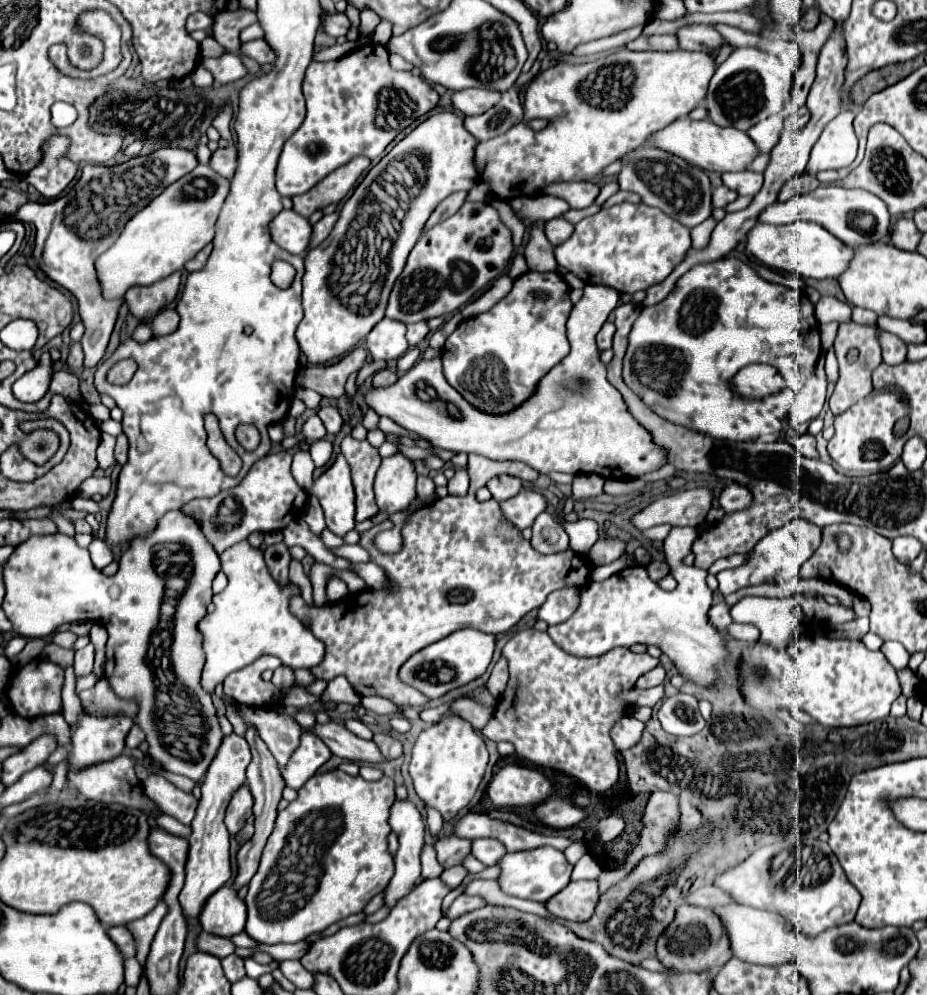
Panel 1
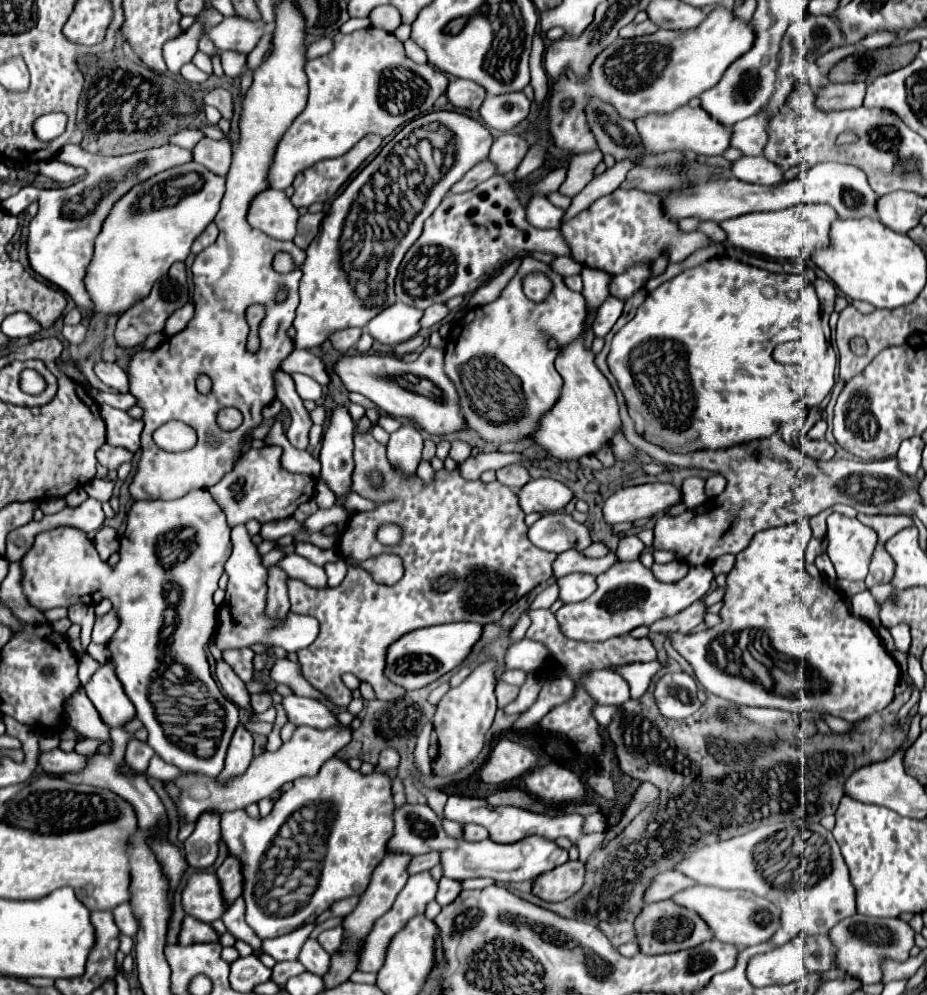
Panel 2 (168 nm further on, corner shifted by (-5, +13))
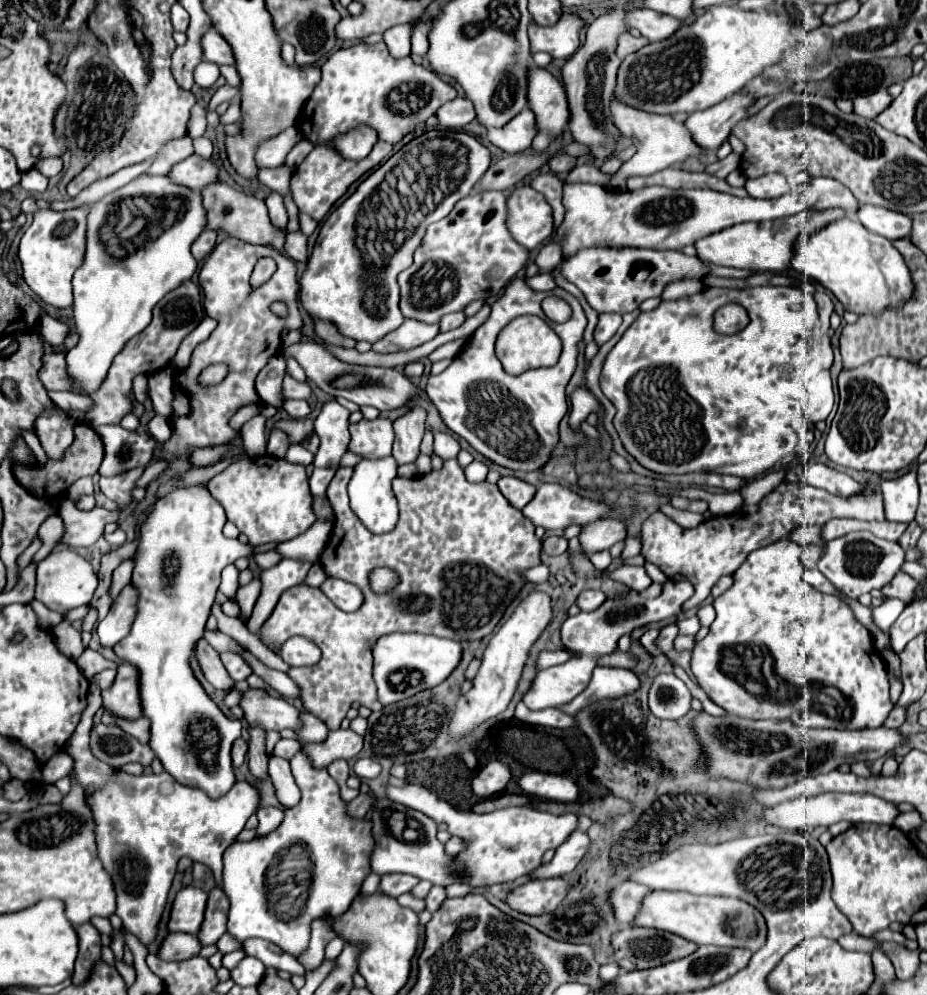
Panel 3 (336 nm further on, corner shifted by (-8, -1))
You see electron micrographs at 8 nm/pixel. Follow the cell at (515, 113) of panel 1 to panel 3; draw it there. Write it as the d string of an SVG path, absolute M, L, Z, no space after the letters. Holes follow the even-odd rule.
M525 107L505 125L505 129L489 131L489 141L503 149L505 153L523 153L531 147L535 135L537 135L535 115L529 107Z

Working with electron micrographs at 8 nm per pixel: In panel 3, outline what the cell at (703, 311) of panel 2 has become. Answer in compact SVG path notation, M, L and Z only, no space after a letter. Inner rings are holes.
M753 287L753 289L743 289L743 291L735 291L735 289L705 289L697 295L691 295L689 299L681 299L681 301L661 301L657 309L641 313L635 323L625 331L625 335L619 339L619 343L609 351L601 377L599 377L599 385L603 395L615 405L617 413L613 419L613 425L623 441L623 447L627 449L629 455L633 455L637 459L639 465L643 465L645 469L653 471L653 473L661 473L661 475L685 475L685 473L693 473L693 471L707 471L707 473L723 473L723 475L735 475L735 477L743 477L743 479L755 479L759 475L763 475L765 471L769 471L777 461L781 461L785 455L793 453L795 445L797 445L797 433L793 429L793 417L801 415L801 407L805 405L805 377L809 377L809 365L811 361L797 361L797 351L799 347L809 347L813 339L813 333L817 331L817 323L819 323L819 315L817 315L817 303L811 295L803 293L799 287ZM735 301L739 305L743 305L749 313L749 325L735 333L735 335L719 335L713 331L713 313L729 303ZM793 385L795 387L803 387L799 391L799 403L793 403Z

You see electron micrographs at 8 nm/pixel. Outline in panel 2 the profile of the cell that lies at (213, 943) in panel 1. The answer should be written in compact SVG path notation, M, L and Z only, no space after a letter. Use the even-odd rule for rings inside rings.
M186 917L180 931L180 945L208 943L208 941L220 941L220 935L212 929L212 925L198 921L194 917Z

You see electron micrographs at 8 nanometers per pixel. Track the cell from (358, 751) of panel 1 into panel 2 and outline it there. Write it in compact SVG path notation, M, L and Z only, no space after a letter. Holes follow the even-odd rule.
M288 695L288 697L284 697L282 705L294 725L308 725L314 729L330 729L330 727L350 729L350 725L342 725L338 721L338 717L324 703L320 703L316 699Z

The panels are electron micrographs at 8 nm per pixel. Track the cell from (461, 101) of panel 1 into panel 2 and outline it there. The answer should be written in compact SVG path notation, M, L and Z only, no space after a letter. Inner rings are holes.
M456 79L448 85L448 101L456 109L468 109L468 111L478 111L482 101L486 99L486 89L482 85L476 85L474 81L468 79Z

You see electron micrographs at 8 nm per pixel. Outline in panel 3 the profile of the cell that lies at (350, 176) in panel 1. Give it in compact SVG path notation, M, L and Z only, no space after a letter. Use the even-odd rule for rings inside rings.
M379 141L365 159L349 161L349 159L343 159L337 149L327 147L327 145L317 145L305 157L305 161L297 167L295 175L291 177L291 193L293 193L293 199L295 199L295 203L299 207L299 211L311 215L315 221L321 221L327 215L327 211L333 207L333 203L347 193L349 185L355 183L363 173L377 167L383 159L387 159L391 155L391 151L393 151L391 143Z

